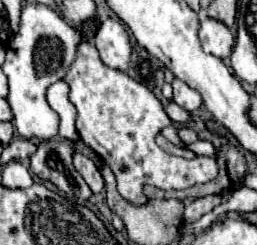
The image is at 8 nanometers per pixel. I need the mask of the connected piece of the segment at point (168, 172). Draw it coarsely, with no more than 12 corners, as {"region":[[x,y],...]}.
{"region":[[80,41],[64,75],[80,139],[118,193],[188,189],[212,157],[176,157],[160,99]]}

